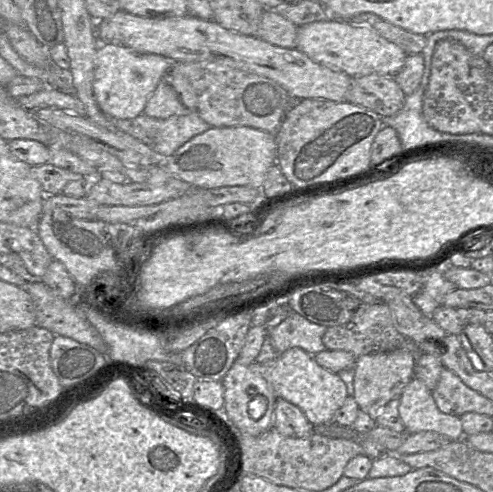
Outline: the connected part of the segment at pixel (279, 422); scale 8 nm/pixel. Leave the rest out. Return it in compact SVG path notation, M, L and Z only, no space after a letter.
M282 398L275 401L274 428L286 437L307 438L314 434L314 426L303 412Z

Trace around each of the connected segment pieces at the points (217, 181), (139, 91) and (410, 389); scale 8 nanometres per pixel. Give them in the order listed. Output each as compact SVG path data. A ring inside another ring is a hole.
M249 126L210 127L180 146L164 160L164 168L192 187L214 189L225 186L249 186L261 189L269 169L276 163L275 135Z
M99 42L95 55L93 93L101 111L110 118L132 119L143 113L150 95L174 60L160 54L140 53L114 42Z
M414 377L399 396L399 415L408 434L432 431L450 441L465 439L461 418L442 413L424 383Z

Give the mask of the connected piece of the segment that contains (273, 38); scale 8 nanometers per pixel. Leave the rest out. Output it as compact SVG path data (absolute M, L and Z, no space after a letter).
M265 9L257 37L282 48L296 48L298 27L277 11Z

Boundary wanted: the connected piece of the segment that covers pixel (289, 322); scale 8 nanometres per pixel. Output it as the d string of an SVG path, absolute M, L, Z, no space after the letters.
M290 311L284 321L268 329L268 336L278 354L298 347L310 355L316 355L326 349L322 339L327 328Z

